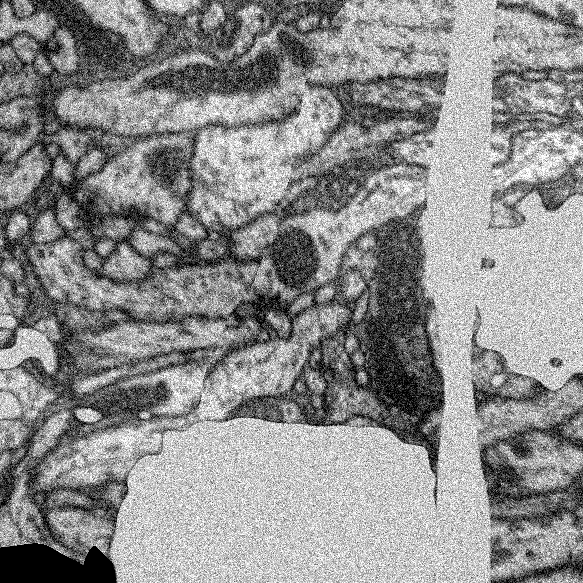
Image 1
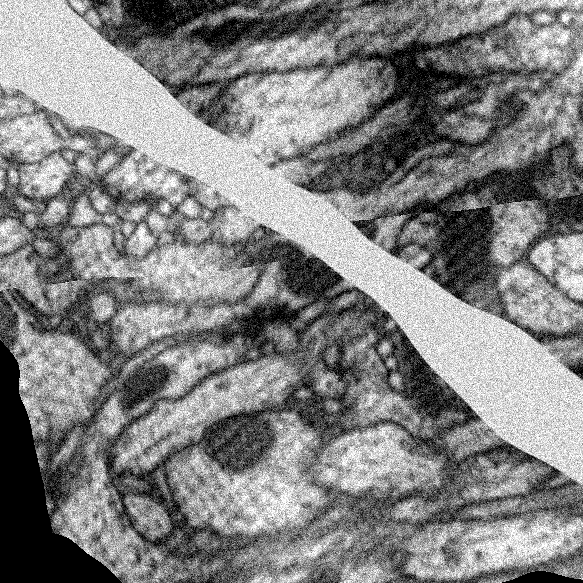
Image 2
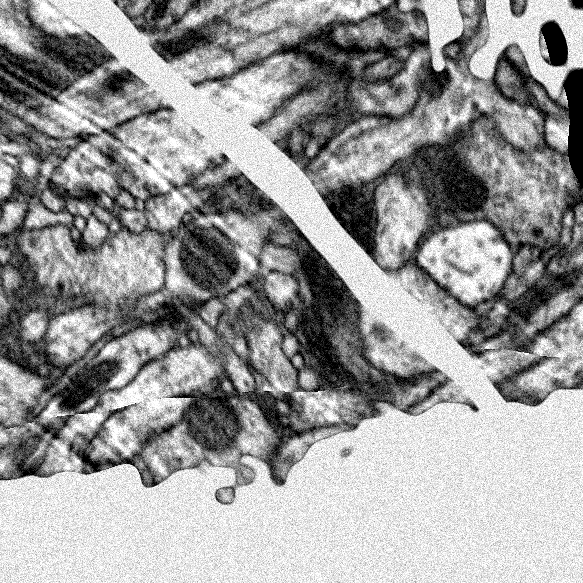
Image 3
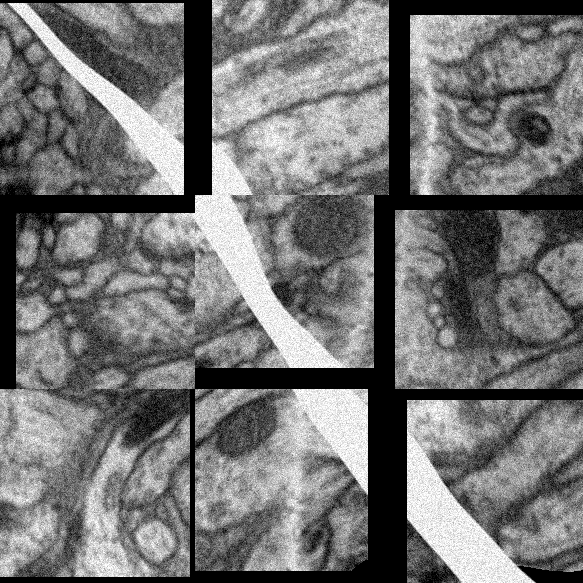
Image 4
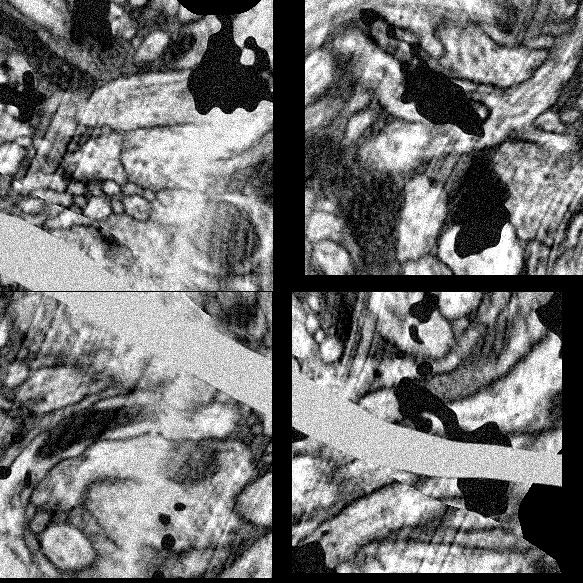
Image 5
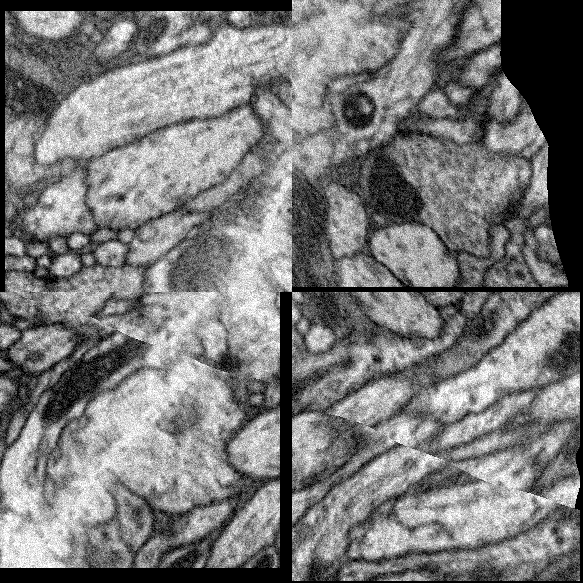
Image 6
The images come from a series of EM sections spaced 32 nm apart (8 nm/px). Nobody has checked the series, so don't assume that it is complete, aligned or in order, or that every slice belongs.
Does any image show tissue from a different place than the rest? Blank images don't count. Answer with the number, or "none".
none

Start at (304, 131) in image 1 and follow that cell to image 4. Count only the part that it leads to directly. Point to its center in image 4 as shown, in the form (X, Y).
(290, 152)

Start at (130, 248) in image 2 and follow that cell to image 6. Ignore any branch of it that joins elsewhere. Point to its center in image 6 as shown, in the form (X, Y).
(65, 265)

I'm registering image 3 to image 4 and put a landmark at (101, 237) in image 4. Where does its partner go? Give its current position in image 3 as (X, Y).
(12, 180)

